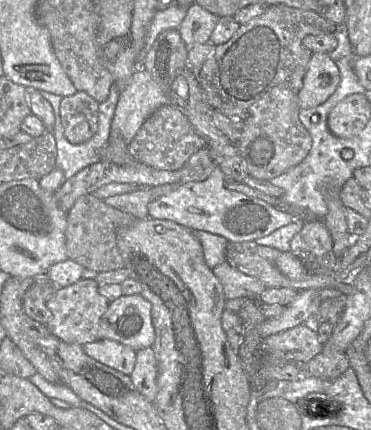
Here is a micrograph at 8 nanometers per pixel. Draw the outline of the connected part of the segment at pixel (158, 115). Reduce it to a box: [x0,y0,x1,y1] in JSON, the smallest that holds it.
[128,103,204,171]

